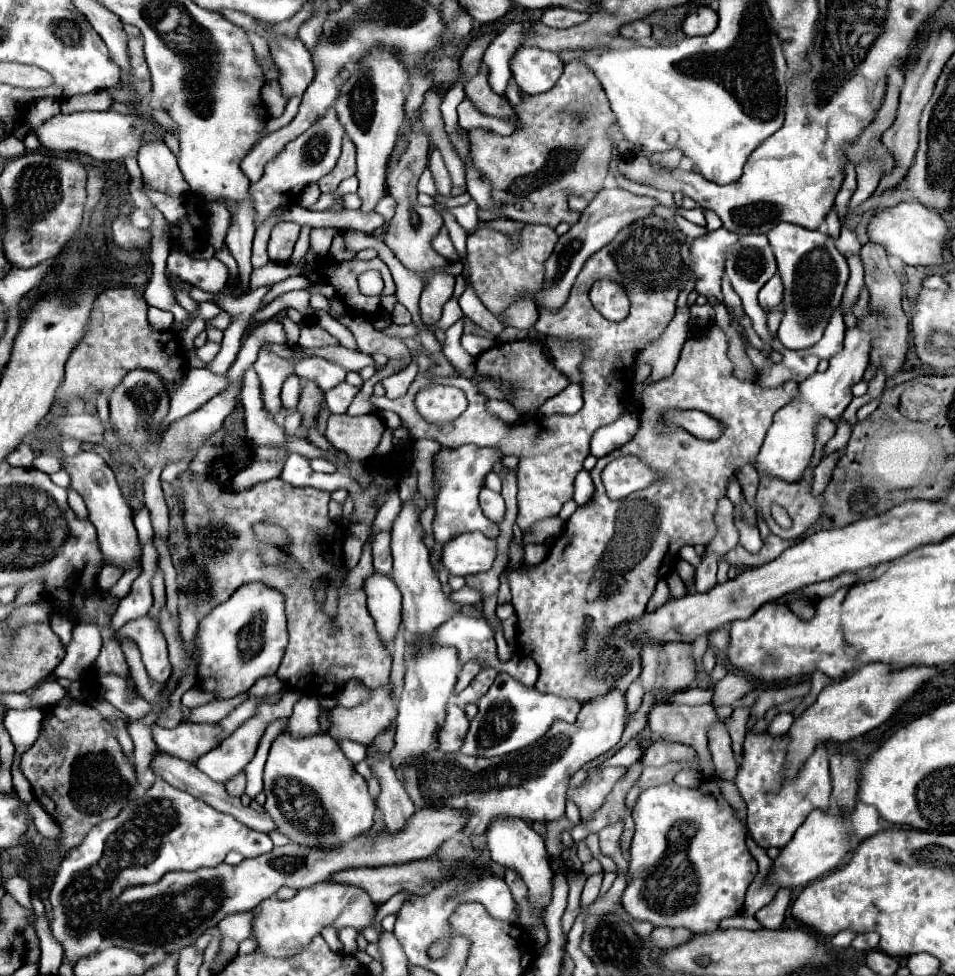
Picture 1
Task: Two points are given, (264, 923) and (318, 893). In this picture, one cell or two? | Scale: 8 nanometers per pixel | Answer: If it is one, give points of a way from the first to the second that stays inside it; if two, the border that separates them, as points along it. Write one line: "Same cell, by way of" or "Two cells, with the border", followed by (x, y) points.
Same cell, by way of (268, 933)

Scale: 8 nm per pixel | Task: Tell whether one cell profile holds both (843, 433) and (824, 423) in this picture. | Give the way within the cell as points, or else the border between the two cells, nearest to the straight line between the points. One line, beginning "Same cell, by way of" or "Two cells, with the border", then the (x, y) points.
Two cells, with the border (822, 453), (824, 447), (826, 446), (826, 443), (836, 434), (837, 422)

